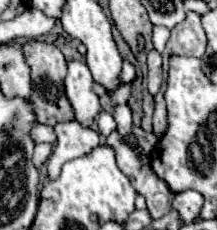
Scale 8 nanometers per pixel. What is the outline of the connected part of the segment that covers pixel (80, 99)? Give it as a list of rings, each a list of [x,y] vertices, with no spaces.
[[[70,62],[64,84],[66,96],[74,110],[74,120],[84,128],[90,128],[100,112],[100,102],[98,96],[92,92],[92,74],[88,66],[84,62]]]

